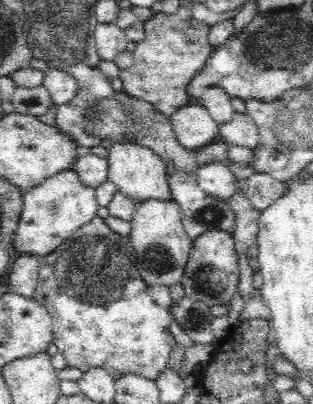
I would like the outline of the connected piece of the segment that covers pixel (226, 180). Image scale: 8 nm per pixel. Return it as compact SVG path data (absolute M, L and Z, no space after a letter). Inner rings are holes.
M210 162L200 166L197 170L197 183L208 195L221 202L229 202L236 192L237 178L226 165L220 162Z

